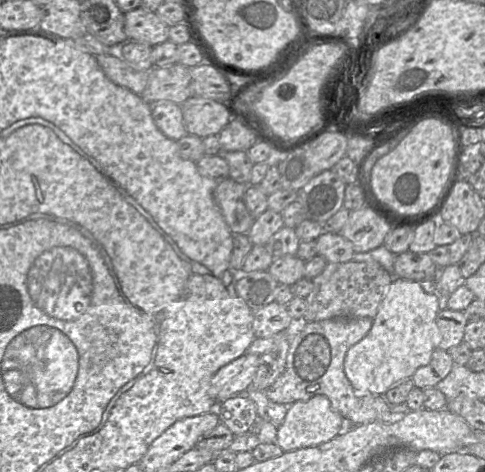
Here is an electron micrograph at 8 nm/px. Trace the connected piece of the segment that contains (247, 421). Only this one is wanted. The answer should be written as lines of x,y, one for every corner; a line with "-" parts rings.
230,397
215,411
235,436
251,432
257,424
257,407
249,397

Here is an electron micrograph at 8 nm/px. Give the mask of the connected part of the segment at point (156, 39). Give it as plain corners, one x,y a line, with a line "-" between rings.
138,7
125,13
124,30
127,41
155,46
168,40
169,28
156,12

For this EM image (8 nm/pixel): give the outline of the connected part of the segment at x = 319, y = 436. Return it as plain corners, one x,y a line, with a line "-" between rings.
316,395
308,401
297,401
288,406
285,419
277,429
276,444
284,452
314,447
332,440
345,428
344,418
332,408
329,399

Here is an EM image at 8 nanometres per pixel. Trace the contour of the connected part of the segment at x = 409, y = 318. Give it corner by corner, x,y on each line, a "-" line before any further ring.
395,277
373,318
371,329
346,354
344,371
354,390
359,394
385,395
396,384
411,380
420,367
430,362
433,352
438,348
437,315
439,311
438,298
427,293
419,281

